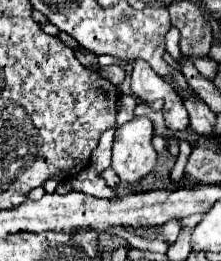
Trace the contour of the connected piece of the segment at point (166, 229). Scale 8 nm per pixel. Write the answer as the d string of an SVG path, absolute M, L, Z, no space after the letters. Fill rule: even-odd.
M171 219L168 223L153 227L153 229L159 237L162 237L162 239L169 244L176 241L180 231L182 230L180 221L176 219Z

